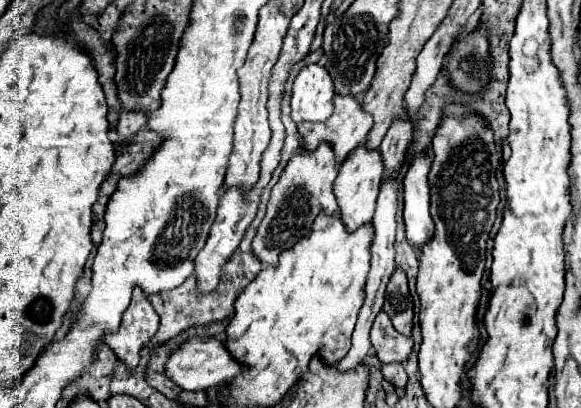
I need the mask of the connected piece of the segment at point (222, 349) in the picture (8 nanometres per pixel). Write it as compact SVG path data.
M199 336L199 338L191 338L189 342L185 342L169 360L167 360L167 376L181 386L183 390L207 390L213 386L221 386L229 380L233 380L235 376L239 376L241 372L245 372L247 366L237 362L231 352L227 352L227 346L213 338L213 336Z

